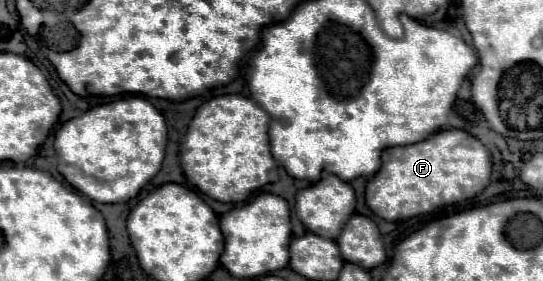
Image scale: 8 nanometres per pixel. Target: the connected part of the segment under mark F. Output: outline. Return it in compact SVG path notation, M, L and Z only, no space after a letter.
M440 130L422 142L386 148L382 168L366 184L366 204L384 220L408 220L478 196L488 186L490 172L490 152L478 138L464 130Z

